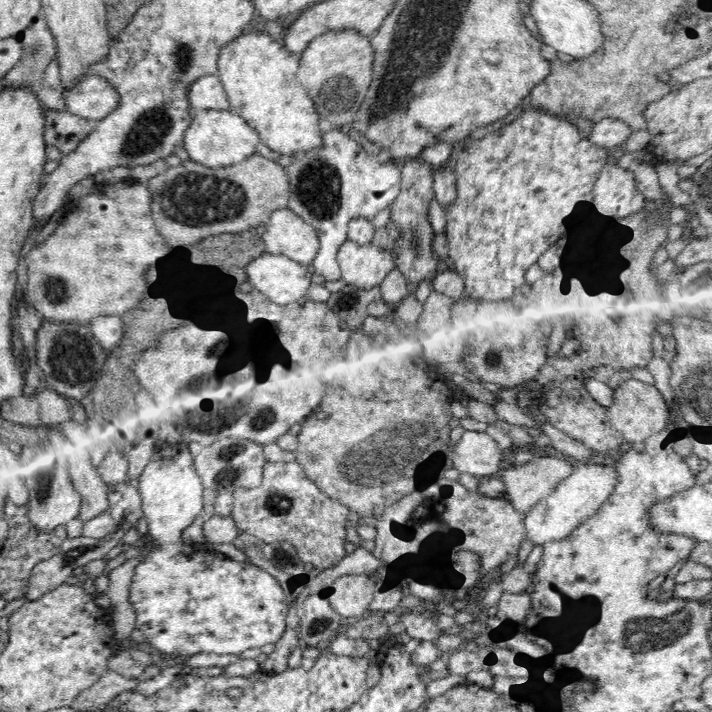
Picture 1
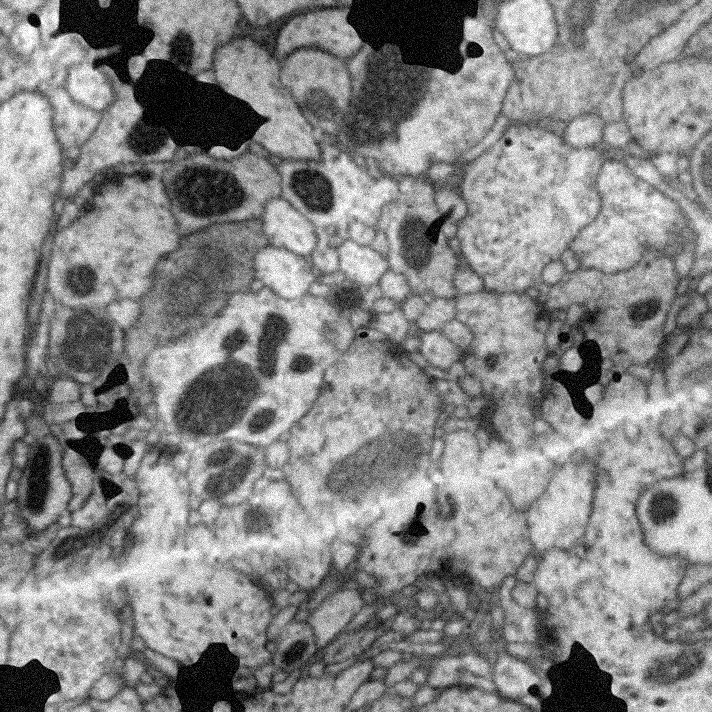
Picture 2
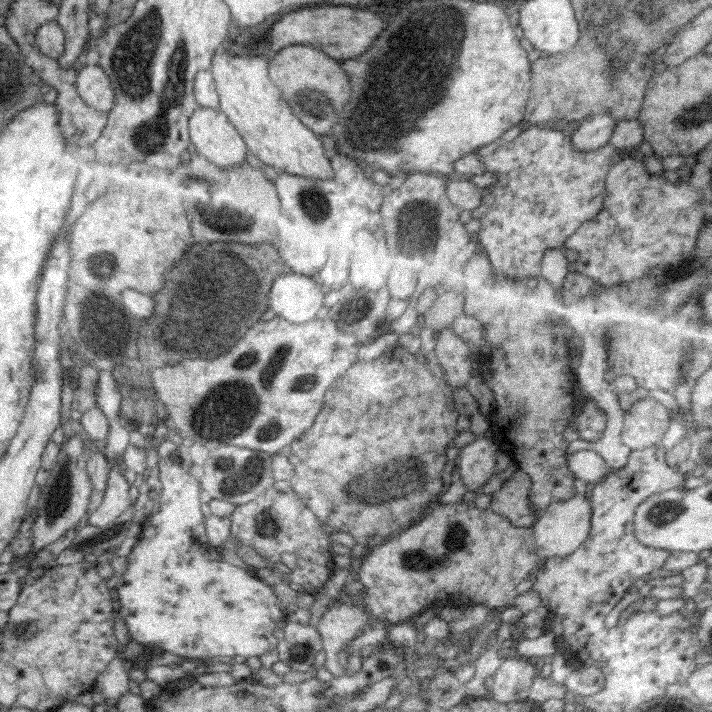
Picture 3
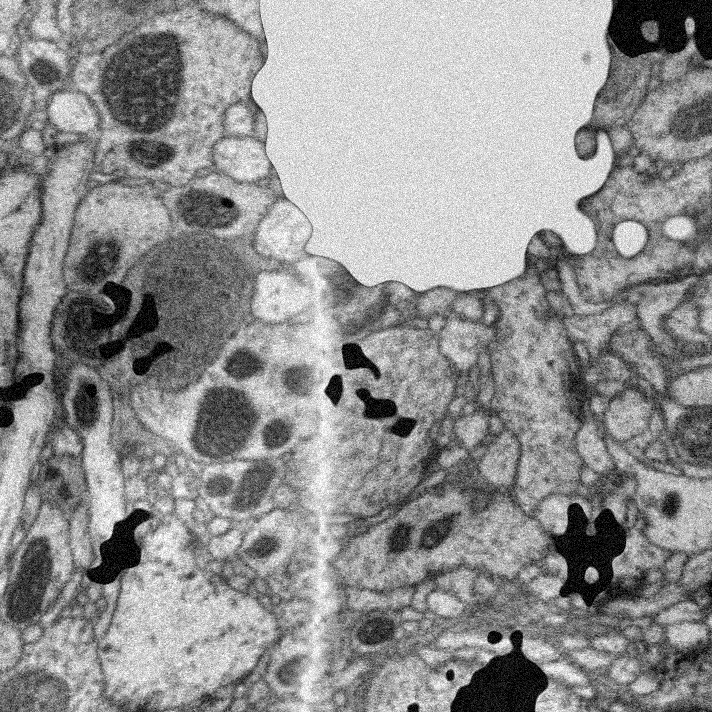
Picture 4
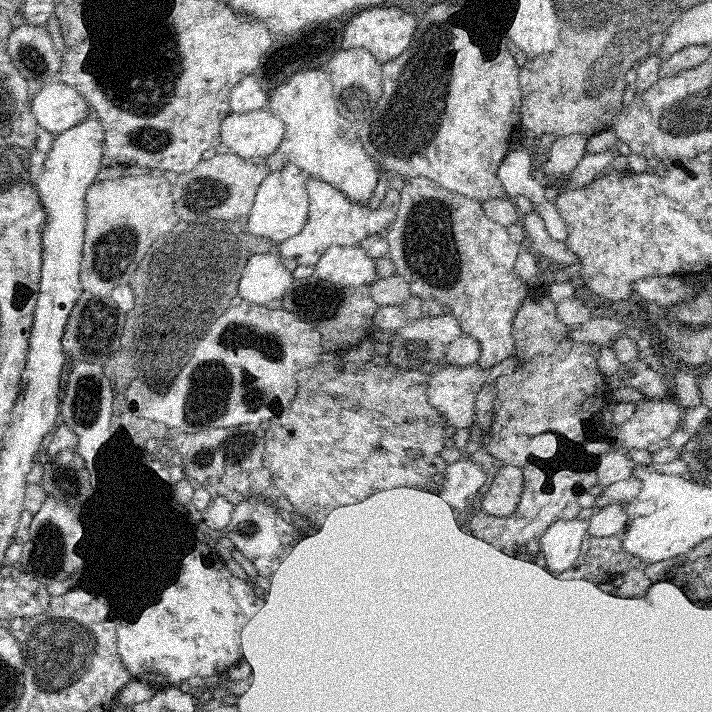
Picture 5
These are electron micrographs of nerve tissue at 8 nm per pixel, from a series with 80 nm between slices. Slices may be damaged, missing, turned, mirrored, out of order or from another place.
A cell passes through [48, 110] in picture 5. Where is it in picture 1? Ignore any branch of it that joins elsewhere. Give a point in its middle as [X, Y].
[95, 99]

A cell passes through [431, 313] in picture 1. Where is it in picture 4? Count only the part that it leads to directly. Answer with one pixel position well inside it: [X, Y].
[439, 296]

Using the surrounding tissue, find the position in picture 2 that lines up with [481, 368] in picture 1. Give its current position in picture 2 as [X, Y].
[473, 367]

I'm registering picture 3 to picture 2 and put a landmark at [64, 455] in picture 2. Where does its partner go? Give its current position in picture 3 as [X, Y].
[87, 446]

